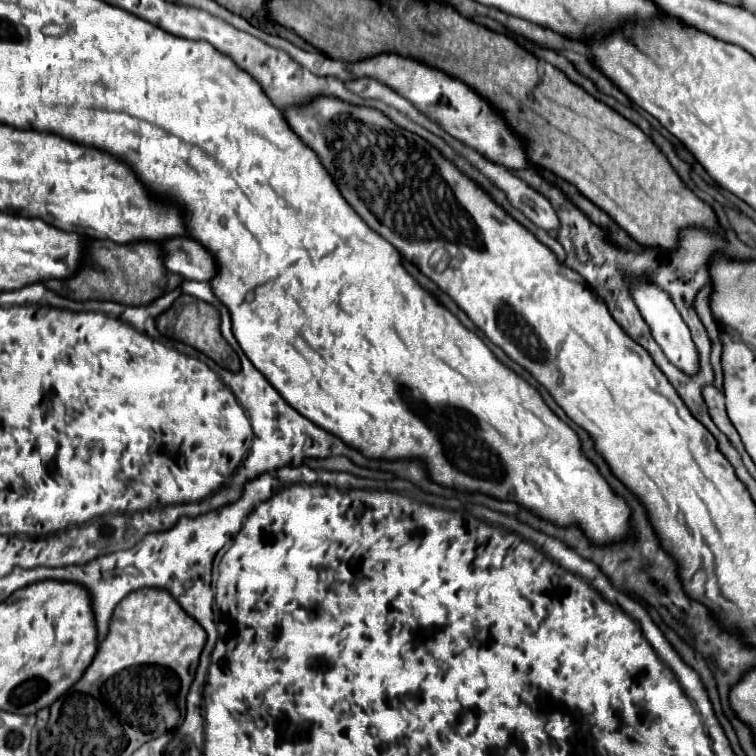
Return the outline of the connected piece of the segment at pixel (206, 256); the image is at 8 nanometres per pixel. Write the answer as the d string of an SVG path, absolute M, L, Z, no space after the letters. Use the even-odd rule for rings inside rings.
M173 238L163 242L167 270L183 276L185 280L209 282L217 274L213 254L193 238Z

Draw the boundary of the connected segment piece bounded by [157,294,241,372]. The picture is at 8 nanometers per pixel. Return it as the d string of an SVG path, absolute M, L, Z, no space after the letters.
M181 294L181 296L173 302L173 306L157 318L157 328L159 328L159 332L161 332L163 336L193 346L195 350L203 352L207 358L211 358L213 362L217 362L217 364L223 366L225 370L239 372L239 370L241 370L239 356L237 356L237 352L227 344L227 340L221 336L219 324L221 324L221 316L219 316L219 310L217 310L215 306L211 306L211 304L207 304L207 302L199 300L199 298L191 298L191 296L187 296L187 294Z

